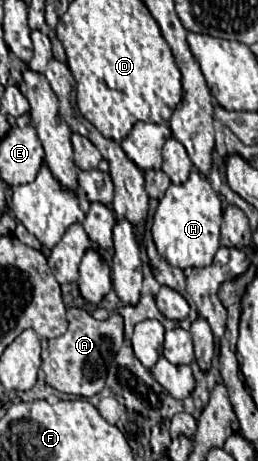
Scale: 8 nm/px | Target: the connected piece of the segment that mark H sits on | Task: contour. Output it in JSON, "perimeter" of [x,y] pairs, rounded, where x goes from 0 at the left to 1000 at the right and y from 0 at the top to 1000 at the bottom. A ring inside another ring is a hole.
{"perimeter":[[[764,367],[740,371],[725,397],[663,401],[616,432],[609,458],[593,466],[585,510],[616,553],[694,584],[725,579],[802,579],[849,540],[849,492],[857,492],[857,432],[826,414],[810,388]]]}

